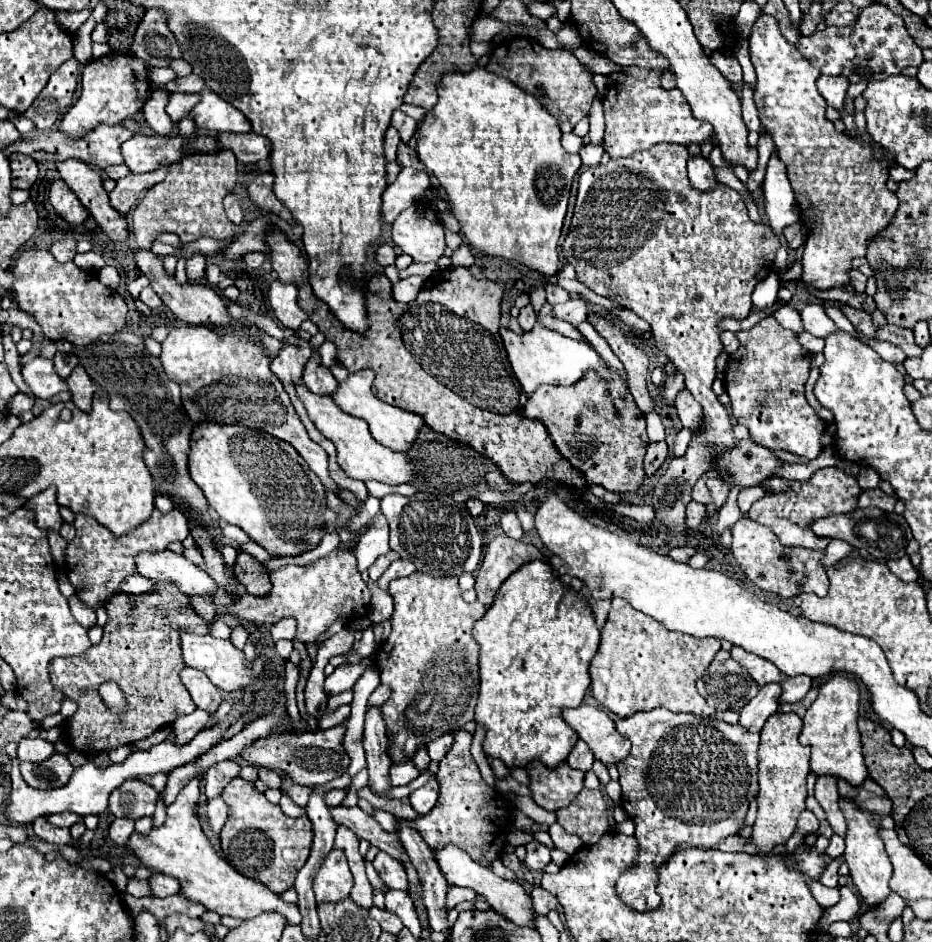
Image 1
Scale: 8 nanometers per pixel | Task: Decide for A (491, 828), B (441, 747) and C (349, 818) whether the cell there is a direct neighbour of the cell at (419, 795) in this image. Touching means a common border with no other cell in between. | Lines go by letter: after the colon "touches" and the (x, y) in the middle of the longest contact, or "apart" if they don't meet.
A: touches (437, 798)
B: apart
C: apart

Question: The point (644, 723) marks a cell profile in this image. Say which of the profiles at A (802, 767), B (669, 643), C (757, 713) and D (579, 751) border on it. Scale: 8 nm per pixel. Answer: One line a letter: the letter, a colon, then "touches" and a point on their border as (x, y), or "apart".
A: touches (758, 765)
B: touches (665, 709)
C: touches (746, 728)
D: apart

